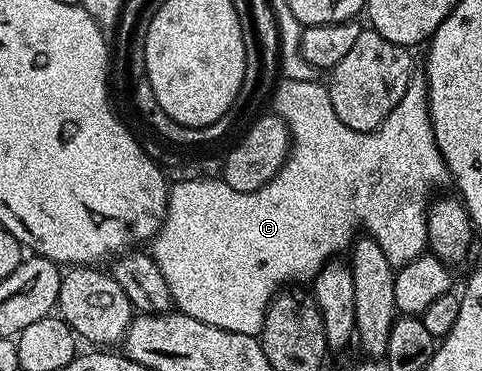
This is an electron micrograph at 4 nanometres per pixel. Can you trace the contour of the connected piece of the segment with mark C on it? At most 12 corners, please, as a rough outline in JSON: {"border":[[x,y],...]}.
{"border":[[412,78],[377,131],[283,79],[261,189],[170,184],[149,247],[174,306],[258,336],[364,223],[424,254],[411,179],[443,155]]}

